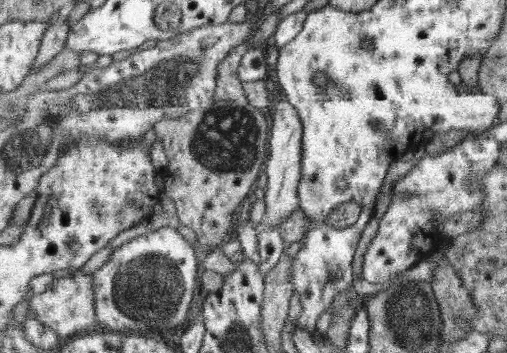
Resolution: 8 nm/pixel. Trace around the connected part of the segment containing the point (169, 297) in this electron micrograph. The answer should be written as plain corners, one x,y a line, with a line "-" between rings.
172,227
126,242
93,273
99,327
104,331
152,335
162,328
186,327
194,293
201,288
201,272
196,249

